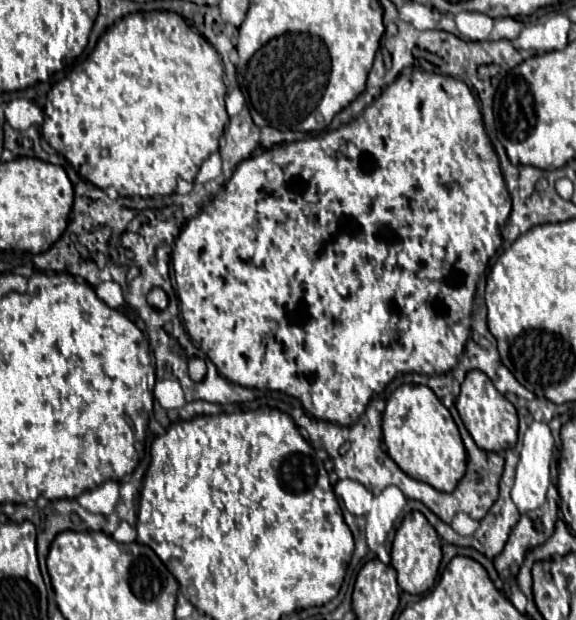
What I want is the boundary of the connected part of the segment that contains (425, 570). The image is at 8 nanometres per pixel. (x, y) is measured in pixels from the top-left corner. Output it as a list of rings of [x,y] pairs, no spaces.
[[[412,511],[404,517],[400,529],[396,531],[394,543],[392,543],[392,567],[398,571],[398,585],[400,589],[412,593],[412,595],[422,595],[428,589],[434,587],[440,559],[442,559],[442,549],[440,549],[440,537],[434,531],[434,527],[428,523],[428,519],[420,511]]]

